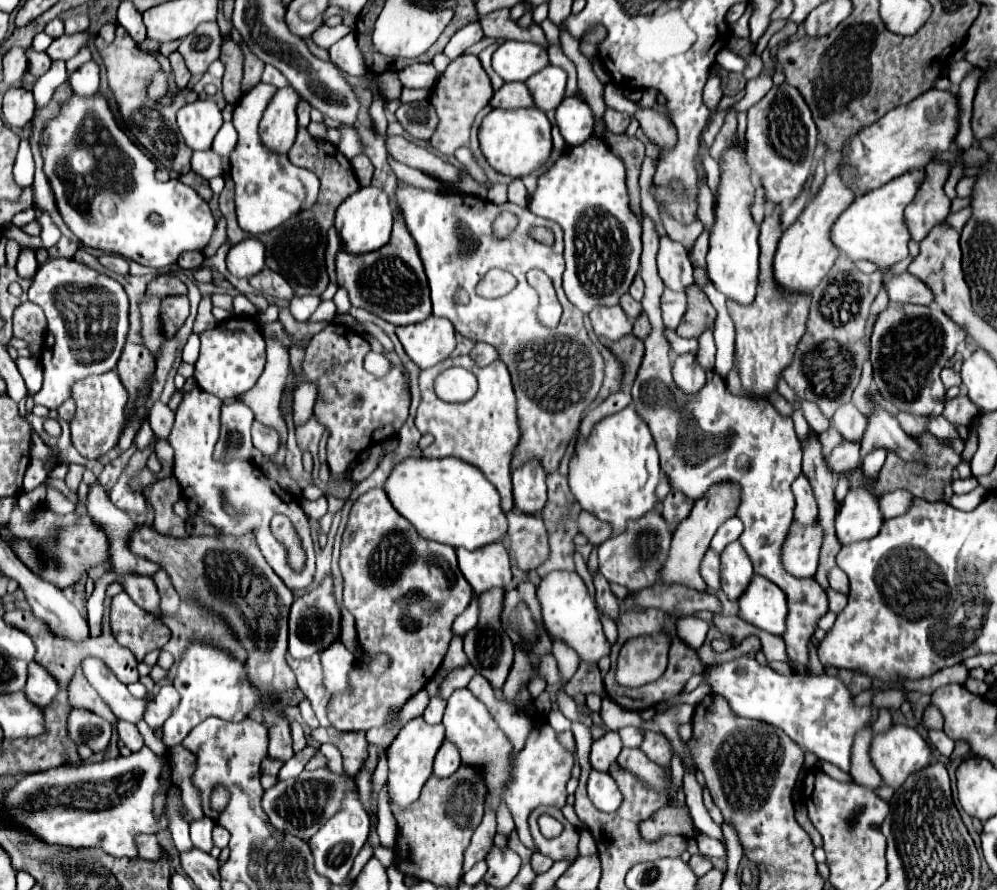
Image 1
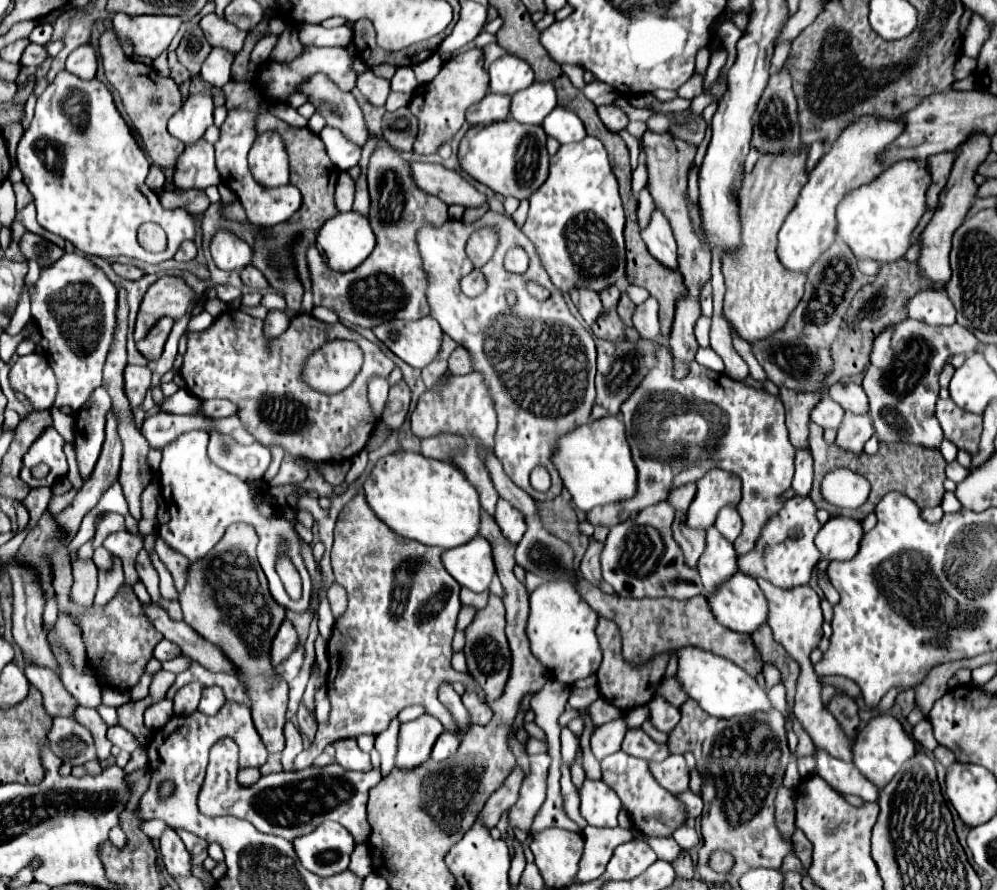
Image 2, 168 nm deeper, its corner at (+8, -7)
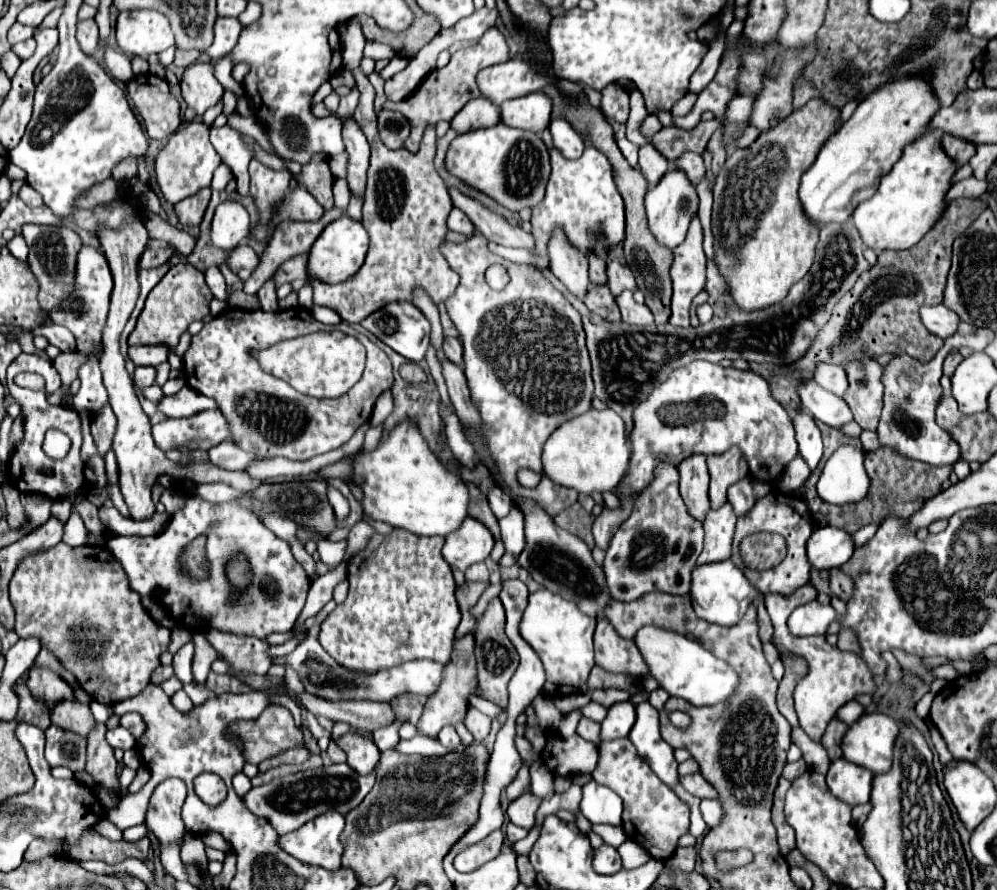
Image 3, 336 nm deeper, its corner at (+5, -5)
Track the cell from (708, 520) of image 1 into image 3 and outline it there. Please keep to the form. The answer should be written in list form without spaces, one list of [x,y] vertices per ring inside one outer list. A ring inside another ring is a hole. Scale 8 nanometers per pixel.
[[[738,449],[726,451],[722,455],[708,457],[710,469],[710,509],[718,509],[726,503],[726,491],[730,485],[738,483],[748,475],[746,461]]]

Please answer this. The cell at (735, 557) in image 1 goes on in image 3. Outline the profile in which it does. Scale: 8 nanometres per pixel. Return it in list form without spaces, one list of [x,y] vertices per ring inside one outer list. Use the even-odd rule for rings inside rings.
[[[722,505],[716,511],[708,511],[704,521],[704,551],[698,557],[698,565],[718,563],[730,559],[732,539],[734,539],[736,515],[730,511],[730,505]]]

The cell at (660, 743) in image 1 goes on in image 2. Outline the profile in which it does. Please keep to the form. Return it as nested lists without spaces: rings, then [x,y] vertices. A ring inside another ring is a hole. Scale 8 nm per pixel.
[[[669,755],[661,763],[651,763],[649,769],[653,777],[659,781],[659,785],[667,791],[675,795],[689,791],[689,769],[681,755]]]

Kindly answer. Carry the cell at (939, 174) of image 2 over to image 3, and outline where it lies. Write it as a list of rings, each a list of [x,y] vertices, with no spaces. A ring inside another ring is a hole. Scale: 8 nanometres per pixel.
[[[944,135],[940,145],[946,151],[946,155],[956,163],[956,167],[966,165],[976,153],[976,147],[972,143],[962,143],[962,139],[950,139],[950,135]]]

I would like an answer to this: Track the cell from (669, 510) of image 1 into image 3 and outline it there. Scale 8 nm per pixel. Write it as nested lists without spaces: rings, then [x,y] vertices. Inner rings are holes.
[[[692,455],[678,465],[680,495],[688,507],[690,517],[704,521],[710,509],[708,503],[708,467],[704,455]]]

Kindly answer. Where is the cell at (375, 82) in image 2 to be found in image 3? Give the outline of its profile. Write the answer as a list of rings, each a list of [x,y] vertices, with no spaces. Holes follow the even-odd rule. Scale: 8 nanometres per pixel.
[[[396,55],[396,57],[392,57],[392,59],[390,59],[390,63],[380,71],[380,77],[382,77],[384,81],[388,81],[388,79],[390,79],[390,77],[394,77],[396,73],[400,73],[406,65],[408,65],[408,59],[404,59],[404,57],[398,57],[398,55]]]

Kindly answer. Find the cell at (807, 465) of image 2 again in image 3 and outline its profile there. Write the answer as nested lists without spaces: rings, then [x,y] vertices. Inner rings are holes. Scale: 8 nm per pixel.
[[[798,411],[798,415],[792,419],[794,429],[796,429],[796,441],[798,441],[798,451],[806,465],[814,469],[818,461],[822,459],[822,437],[820,429],[816,427],[814,419],[806,415],[806,411]]]

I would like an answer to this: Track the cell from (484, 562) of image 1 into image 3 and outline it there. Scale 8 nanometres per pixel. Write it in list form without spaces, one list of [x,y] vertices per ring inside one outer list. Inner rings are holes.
[[[466,519],[456,535],[448,535],[442,555],[450,567],[466,571],[470,565],[486,561],[494,547],[494,537],[476,519]]]

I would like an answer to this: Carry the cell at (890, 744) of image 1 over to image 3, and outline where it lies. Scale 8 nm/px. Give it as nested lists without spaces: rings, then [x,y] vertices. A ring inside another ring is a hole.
[[[864,713],[842,741],[844,757],[870,769],[874,775],[888,773],[900,731],[902,725],[898,719],[884,713]]]

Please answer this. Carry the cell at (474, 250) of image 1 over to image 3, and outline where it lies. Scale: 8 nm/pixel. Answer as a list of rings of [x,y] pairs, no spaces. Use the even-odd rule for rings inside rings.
[[[478,231],[462,243],[444,241],[440,253],[460,275],[458,289],[444,301],[444,305],[464,345],[464,375],[468,379],[472,401],[488,425],[486,451],[498,459],[498,469],[506,475],[506,483],[510,483],[514,491],[532,497],[554,517],[558,511],[570,507],[578,499],[578,493],[544,475],[540,461],[542,447],[556,427],[586,413],[592,407],[594,395],[592,365],[580,313],[538,269],[496,257],[488,249],[488,239]],[[494,263],[502,263],[510,273],[510,283],[502,291],[490,289],[484,281],[486,269]],[[528,279],[536,281],[536,289],[528,285]],[[524,301],[532,303],[530,331],[520,327],[520,321],[500,321],[500,313],[504,313],[506,307],[520,307]],[[520,469],[532,469],[538,473],[538,487],[522,487],[518,483]]]

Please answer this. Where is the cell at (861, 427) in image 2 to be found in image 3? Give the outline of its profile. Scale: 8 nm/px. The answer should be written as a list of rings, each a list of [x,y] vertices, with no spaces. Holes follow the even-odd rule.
[[[864,359],[858,363],[846,365],[848,373],[848,391],[844,395],[844,401],[854,413],[854,421],[868,431],[876,431],[880,409],[882,409],[882,365],[878,365],[874,359]]]

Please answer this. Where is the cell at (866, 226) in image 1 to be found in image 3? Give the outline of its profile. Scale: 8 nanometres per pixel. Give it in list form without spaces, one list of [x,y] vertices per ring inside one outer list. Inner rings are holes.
[[[922,135],[904,147],[900,161],[894,169],[882,177],[878,191],[858,203],[852,213],[852,221],[866,247],[876,253],[886,249],[910,249],[914,247],[940,219],[944,207],[944,195],[950,189],[954,175],[954,163],[942,155],[942,147],[936,143],[936,135]]]

